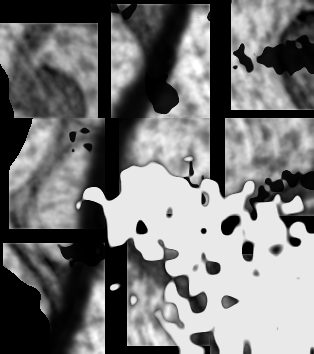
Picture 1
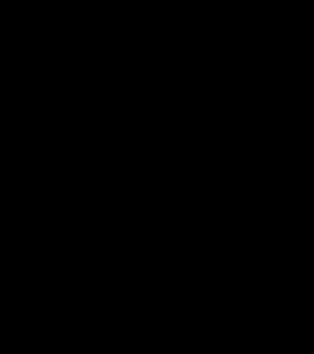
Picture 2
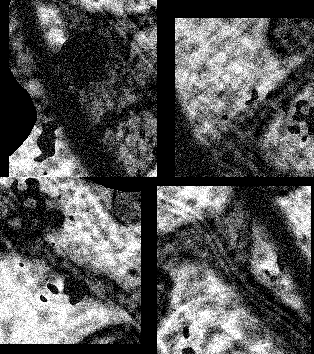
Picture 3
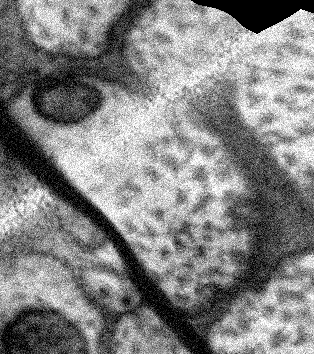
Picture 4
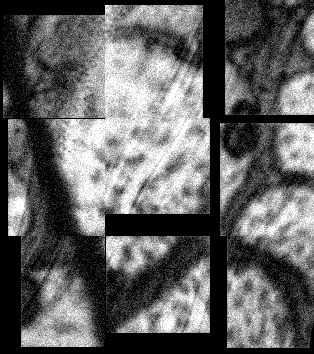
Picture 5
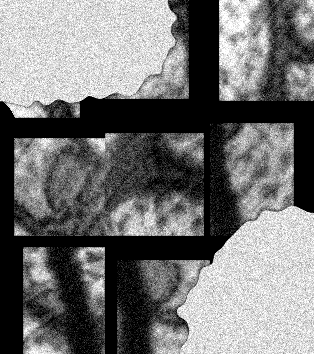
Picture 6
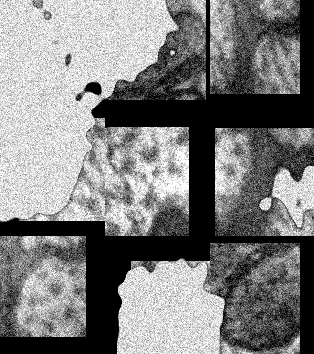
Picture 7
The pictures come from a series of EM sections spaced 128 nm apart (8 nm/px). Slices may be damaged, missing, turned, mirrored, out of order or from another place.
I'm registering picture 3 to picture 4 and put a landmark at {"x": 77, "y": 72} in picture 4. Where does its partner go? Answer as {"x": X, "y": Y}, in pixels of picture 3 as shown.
{"x": 308, "y": 48}

